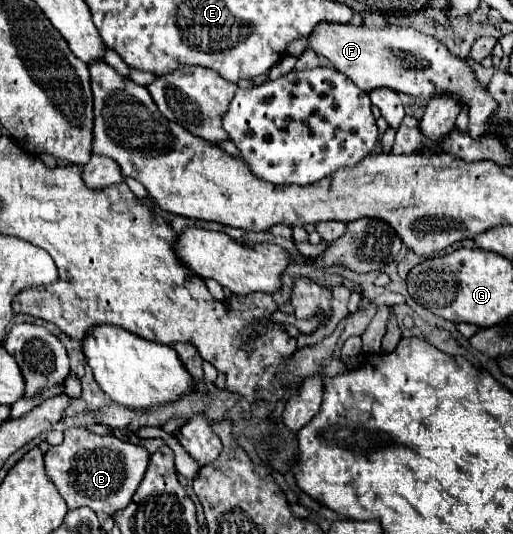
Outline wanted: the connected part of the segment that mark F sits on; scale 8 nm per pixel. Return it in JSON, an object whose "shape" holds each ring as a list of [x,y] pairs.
{"shape":[[[321,21],[307,35],[307,49],[325,57],[333,67],[347,75],[359,89],[369,91],[377,87],[389,87],[399,93],[429,99],[437,93],[453,93],[461,103],[469,103],[469,133],[477,139],[495,109],[495,101],[487,95],[485,87],[475,79],[467,63],[447,51],[443,43],[431,35],[419,33],[411,27],[381,27],[369,29],[365,25],[343,25]]]}

